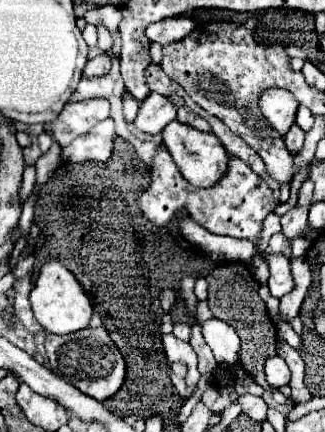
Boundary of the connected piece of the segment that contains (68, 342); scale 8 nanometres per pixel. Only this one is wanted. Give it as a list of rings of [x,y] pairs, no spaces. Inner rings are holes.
[[[83,328],[73,334],[45,336],[51,372],[95,400],[111,398],[125,382],[125,360],[105,328]]]

